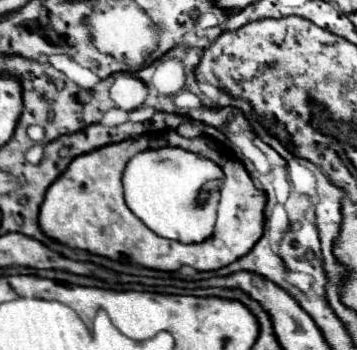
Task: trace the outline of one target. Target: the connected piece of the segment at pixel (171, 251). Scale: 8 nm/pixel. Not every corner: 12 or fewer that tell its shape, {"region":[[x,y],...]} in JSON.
{"region":[[136,139],[78,155],[46,191],[42,231],[158,271],[214,271],[262,237],[266,193],[242,161],[212,237],[162,239],[128,209]]}

